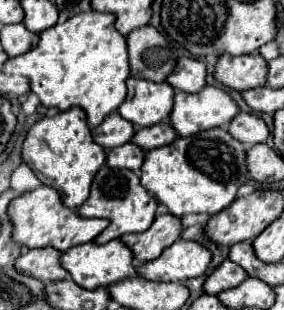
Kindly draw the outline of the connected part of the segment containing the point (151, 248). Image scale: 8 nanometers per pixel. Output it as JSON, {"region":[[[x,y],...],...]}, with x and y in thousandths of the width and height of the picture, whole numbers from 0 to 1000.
{"region":[[[606,690],[549,697],[535,729],[493,755],[437,755],[423,774],[465,806],[472,832],[493,845],[542,839],[570,819],[577,800],[613,787],[634,768],[641,723],[634,703],[606,703]]]}

